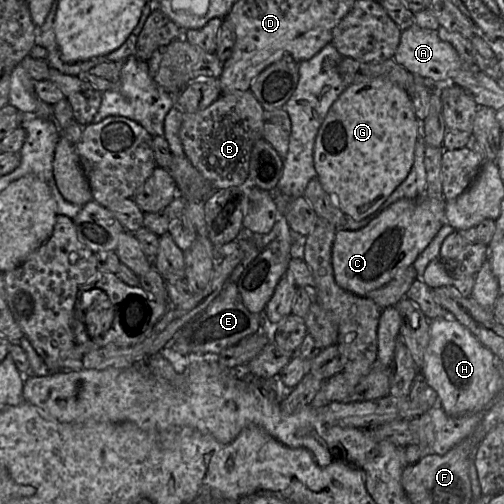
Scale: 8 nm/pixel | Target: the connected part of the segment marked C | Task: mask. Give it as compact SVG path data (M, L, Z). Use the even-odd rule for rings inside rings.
M425 195L418 199L402 198L392 203L368 225L359 230L338 229L332 245L332 267L337 285L357 296L366 296L370 291L391 281L401 270L414 263L418 255L446 223L446 202L445 199L430 199Z

